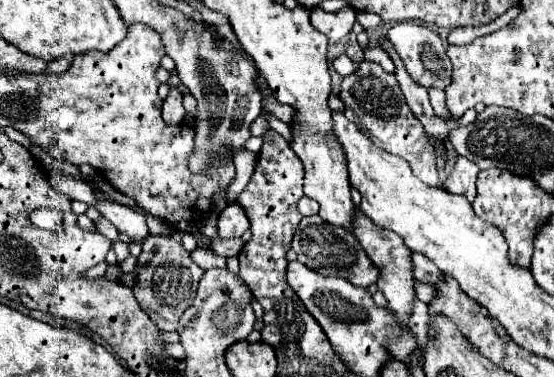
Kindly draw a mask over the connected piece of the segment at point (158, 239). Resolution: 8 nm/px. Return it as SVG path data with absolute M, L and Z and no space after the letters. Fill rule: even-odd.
M148 236L148 240L142 244L142 254L138 256L132 292L150 320L160 330L172 332L184 310L192 304L192 296L196 296L202 274L204 270L196 262L192 262L190 252L182 248L180 240L174 240L172 236Z

